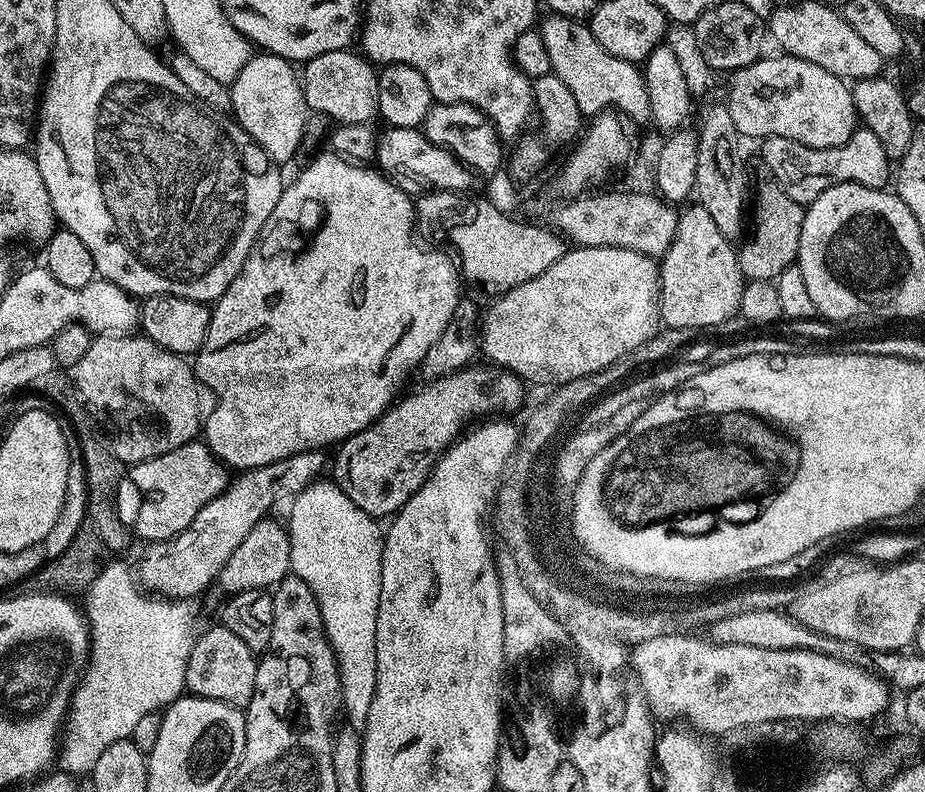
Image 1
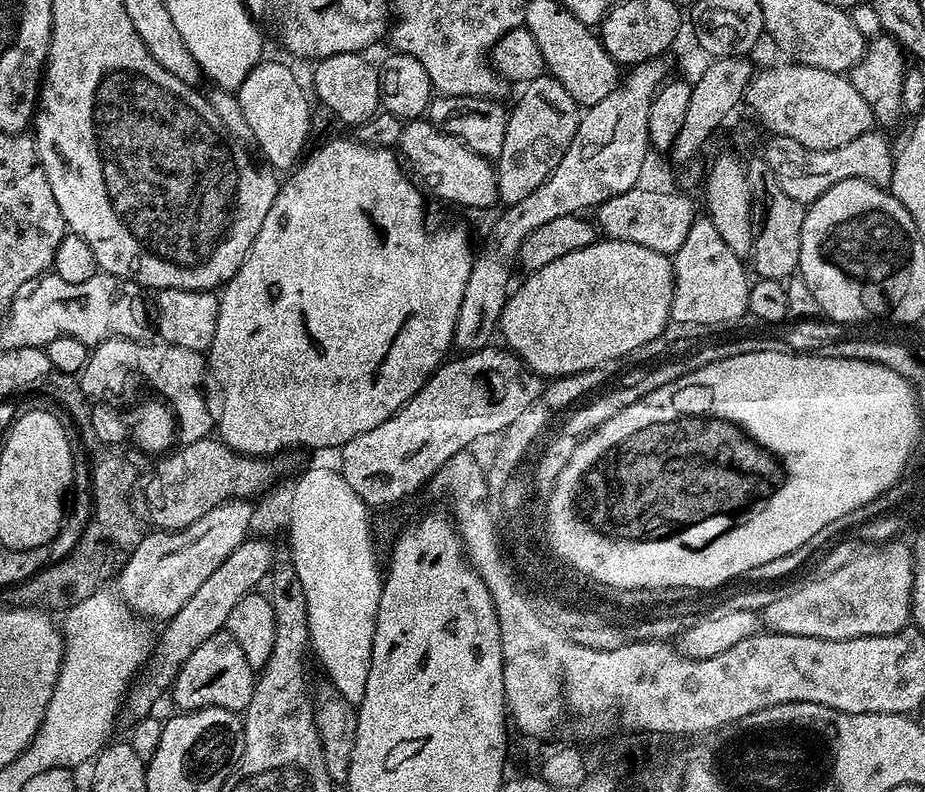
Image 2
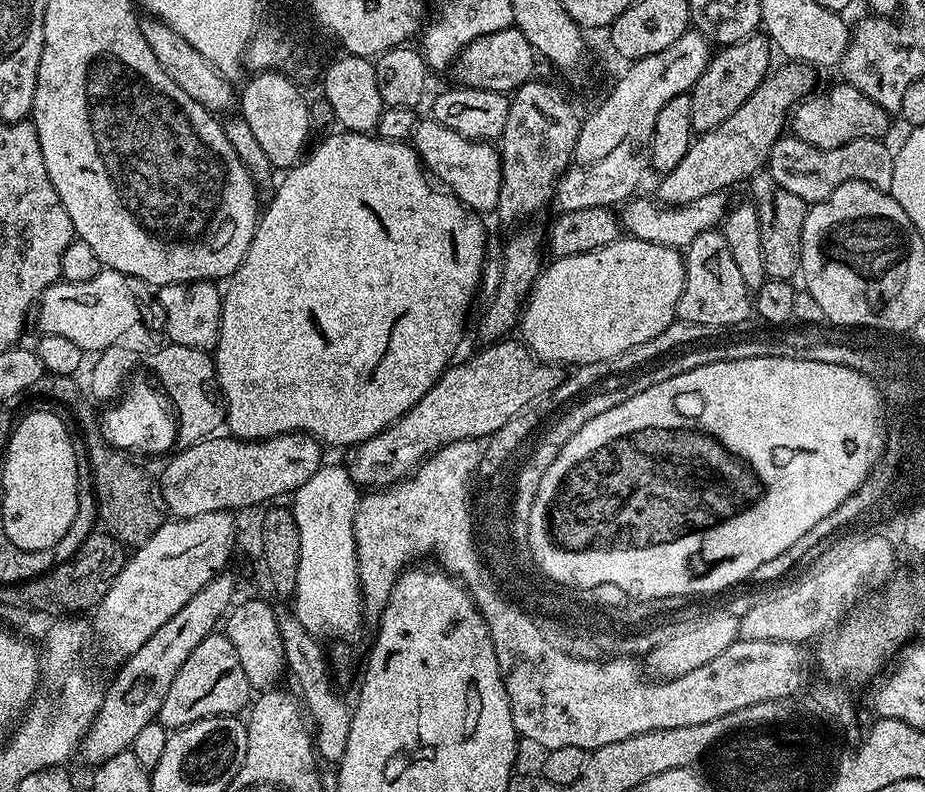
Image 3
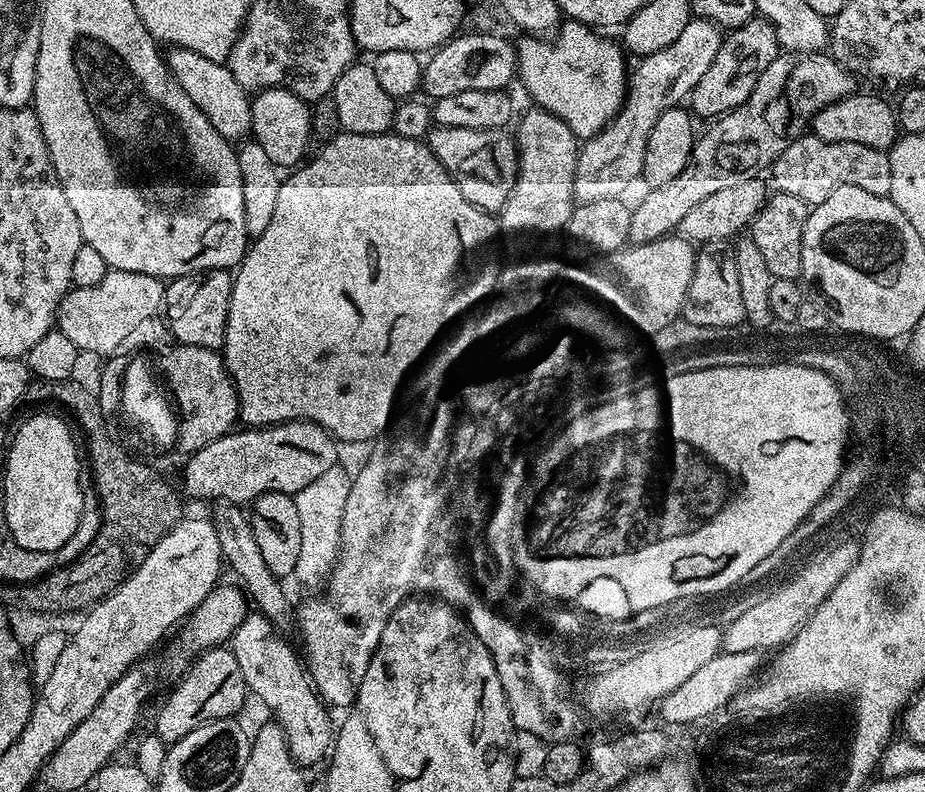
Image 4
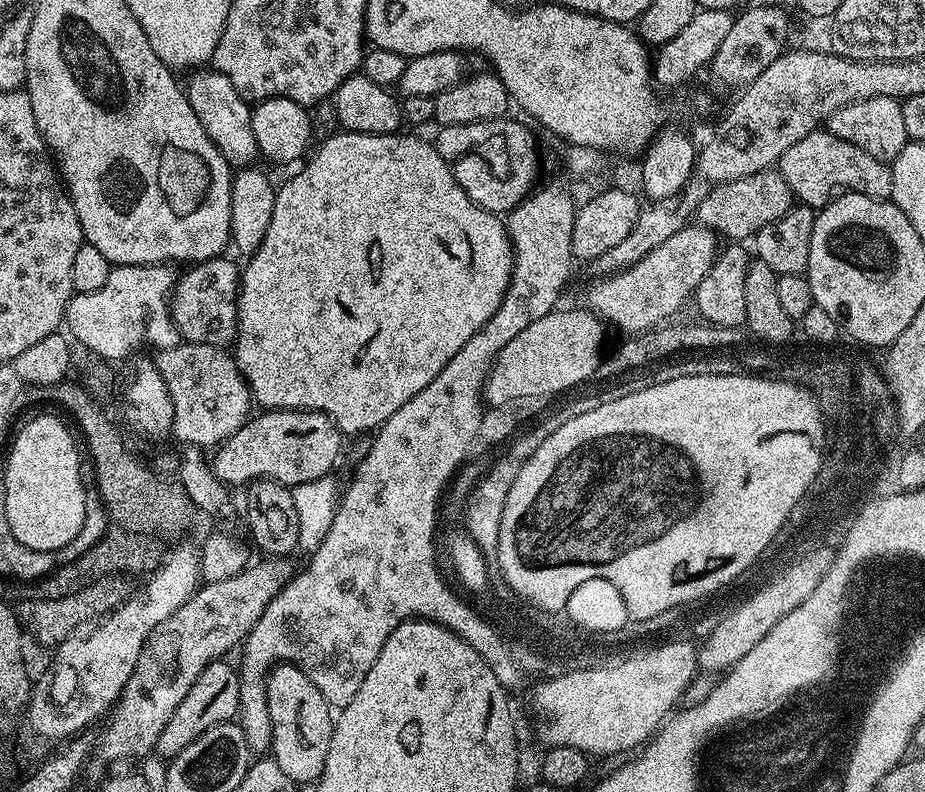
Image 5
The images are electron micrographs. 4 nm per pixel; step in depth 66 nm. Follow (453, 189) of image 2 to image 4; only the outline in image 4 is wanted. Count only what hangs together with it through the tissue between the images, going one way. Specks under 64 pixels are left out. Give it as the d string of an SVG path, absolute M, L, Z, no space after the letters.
M436 126L429 131L426 143L438 162L442 162L444 169L452 176L452 181L458 186L466 202L483 212L499 213L506 198L510 198L510 190L514 190L518 170L516 142L507 131L498 128L466 130Z

